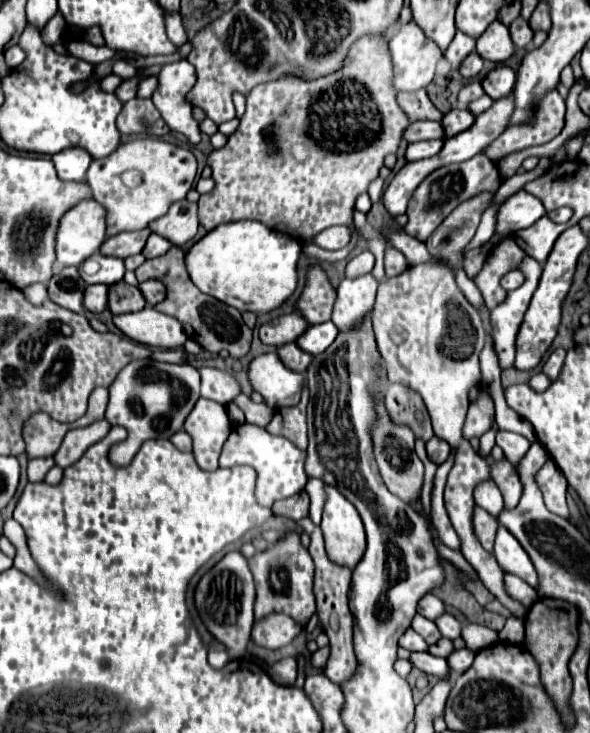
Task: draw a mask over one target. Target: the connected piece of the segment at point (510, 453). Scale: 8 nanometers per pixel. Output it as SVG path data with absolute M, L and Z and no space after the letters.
M500 430L496 436L496 444L504 450L506 458L517 465L522 455L525 455L531 446L531 443L523 436L510 431Z

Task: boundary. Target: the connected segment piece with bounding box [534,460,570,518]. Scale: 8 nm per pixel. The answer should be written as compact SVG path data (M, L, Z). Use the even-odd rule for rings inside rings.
M553 460L547 461L540 472L534 474L534 480L538 484L538 488L544 494L544 504L550 512L562 516L562 518L570 518L570 510L566 504L566 478L560 472L560 468Z

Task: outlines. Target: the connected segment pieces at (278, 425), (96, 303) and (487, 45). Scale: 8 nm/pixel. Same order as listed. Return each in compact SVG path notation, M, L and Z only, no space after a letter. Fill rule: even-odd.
M306 387L298 406L282 408L274 414L272 422L268 424L268 432L276 436L284 436L290 442L294 442L298 448L306 450L308 447L307 405L308 388Z
M88 286L86 294L84 294L84 304L90 312L102 312L108 308L108 286Z
M492 22L488 30L476 40L476 52L490 62L504 62L514 54L514 42L510 38L508 26L502 22Z

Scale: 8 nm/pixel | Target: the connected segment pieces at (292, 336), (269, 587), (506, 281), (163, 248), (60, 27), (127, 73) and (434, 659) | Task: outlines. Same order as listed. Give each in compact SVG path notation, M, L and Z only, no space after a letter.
M292 312L286 316L280 316L268 324L260 326L260 340L264 344L274 344L274 346L284 346L288 342L296 342L304 330L308 328L308 320L300 312Z
M296 532L286 534L282 542L268 548L266 552L256 554L248 560L250 570L256 582L256 620L266 618L274 612L290 614L298 624L306 626L310 616L316 612L316 598L314 598L314 562L308 550L300 544L300 536Z
M510 270L508 274L502 276L502 288L504 290L514 290L518 286L522 286L524 282L524 274L520 270Z
M152 234L142 250L142 254L146 258L156 258L156 256L164 256L168 250L172 248L172 242L168 242L166 238L160 238L158 234Z
M58 12L54 18L48 20L48 24L44 26L42 30L42 40L46 46L54 46L58 44L62 38L64 38L64 32L66 32L66 22L62 18L62 14Z
M118 60L113 64L112 72L126 80L135 76L137 69L123 60Z
M414 652L410 662L420 668L422 672L426 674L432 674L436 678L450 678L452 670L448 670L448 660L444 658L438 658L438 656L432 656L428 652Z

